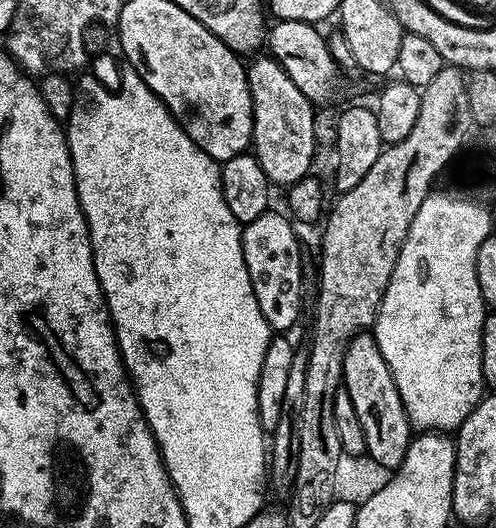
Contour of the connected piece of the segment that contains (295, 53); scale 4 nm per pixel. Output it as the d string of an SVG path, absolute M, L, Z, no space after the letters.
M285 19L273 22L266 35L266 47L271 58L275 59L284 72L298 85L302 94L315 105L331 104L336 95L336 86L342 80L341 72L331 57L329 40L320 36L321 28L302 21L286 21Z

